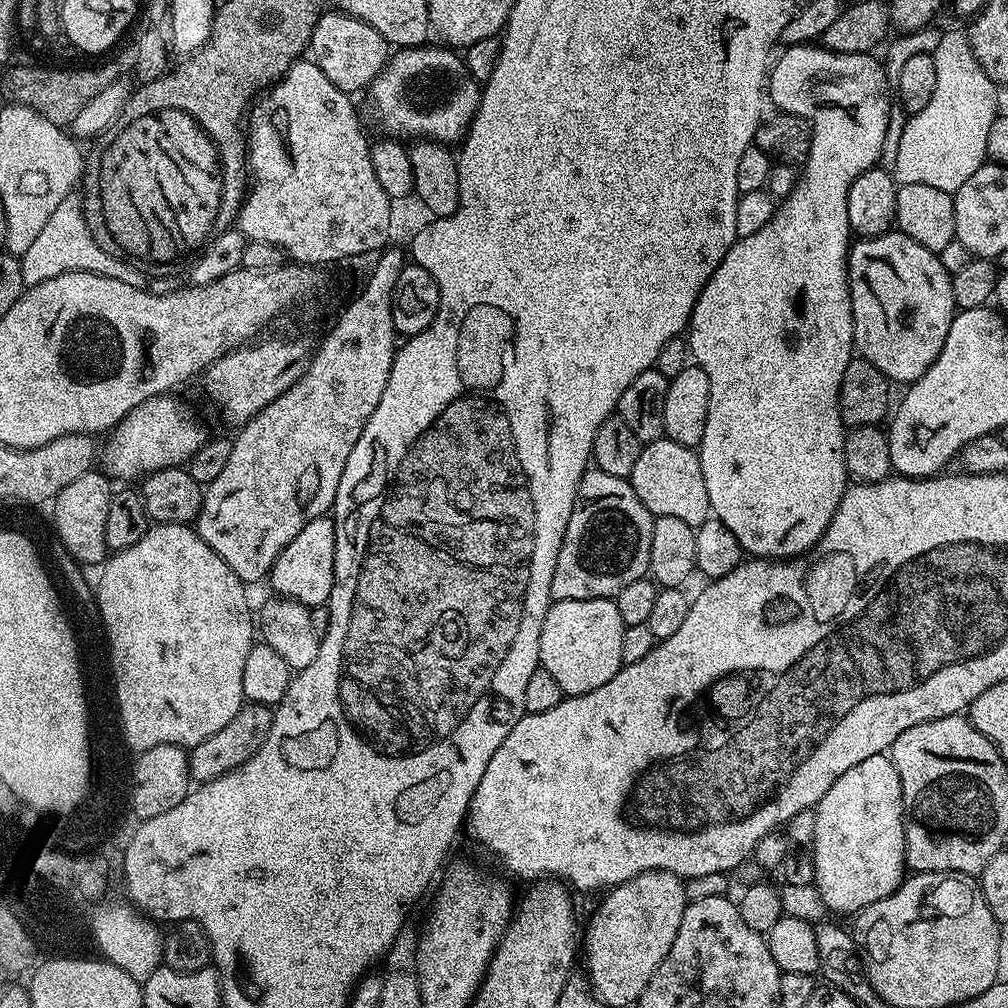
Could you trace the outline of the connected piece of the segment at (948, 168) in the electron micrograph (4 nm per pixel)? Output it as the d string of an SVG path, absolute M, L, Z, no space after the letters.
M943 31L932 56L935 64L934 93L921 111L913 113L905 121L892 173L899 185L935 186L943 192L954 194L961 188L962 183L986 162L990 126L993 125L999 111L996 94L998 86L985 74L980 63L974 58L965 31Z

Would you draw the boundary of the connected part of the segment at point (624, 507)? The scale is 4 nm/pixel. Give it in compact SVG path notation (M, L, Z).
M595 466L589 467L576 488L576 505L572 507L564 541L558 550L558 562L550 582L552 600L607 600L615 598L622 586L630 586L630 582L641 579L648 572L653 519L625 477L606 474Z

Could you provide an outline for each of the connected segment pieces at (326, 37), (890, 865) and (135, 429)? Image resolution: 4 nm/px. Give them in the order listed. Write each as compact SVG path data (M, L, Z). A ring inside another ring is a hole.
M339 10L325 11L318 18L312 31L310 41L310 59L334 82L338 90L349 94L357 94L371 89L374 78L378 78L380 71L390 59L390 45L384 41L382 34L374 30L366 22L348 16Z
M881 754L850 766L826 790L826 794L816 805L816 834L811 846L812 861L816 864L814 886L820 891L825 905L840 912L856 912L859 908L871 909L873 904L896 891L906 879L906 861L904 859L904 799L902 782L894 766L891 755Z
M172 394L152 396L146 402L134 406L134 410L130 410L130 414L122 417L116 427L111 429L107 437L108 445L102 448L102 468L113 481L135 481L154 470L187 465L194 450L204 444L206 433L192 421L191 414L184 411L174 397Z

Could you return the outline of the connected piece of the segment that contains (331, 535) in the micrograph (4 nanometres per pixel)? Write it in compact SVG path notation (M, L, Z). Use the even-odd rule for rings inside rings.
M327 515L309 520L308 525L296 535L294 542L290 542L290 546L286 546L282 554L278 554L270 573L271 591L273 588L277 597L309 609L317 608L319 604L327 604L334 582L335 549L335 523Z

